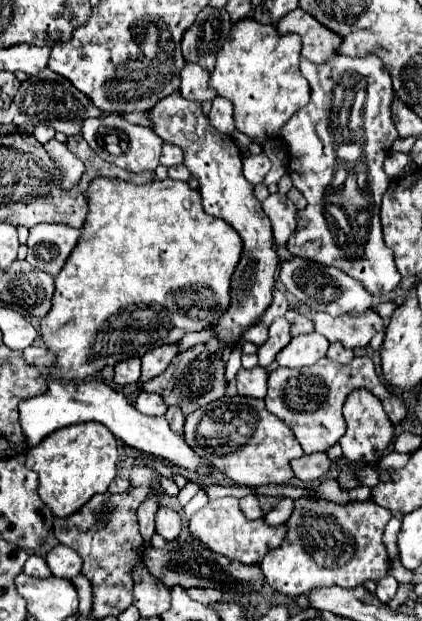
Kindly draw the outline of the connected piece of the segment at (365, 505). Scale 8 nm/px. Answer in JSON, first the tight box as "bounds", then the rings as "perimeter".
{"bounds":[261,498,393,596],"perimeter":[[[301,498],[289,518],[289,536],[281,548],[261,562],[267,584],[285,596],[301,596],[315,588],[355,588],[367,580],[379,580],[389,572],[389,556],[381,542],[383,528],[393,514],[373,502],[335,504]]]}

